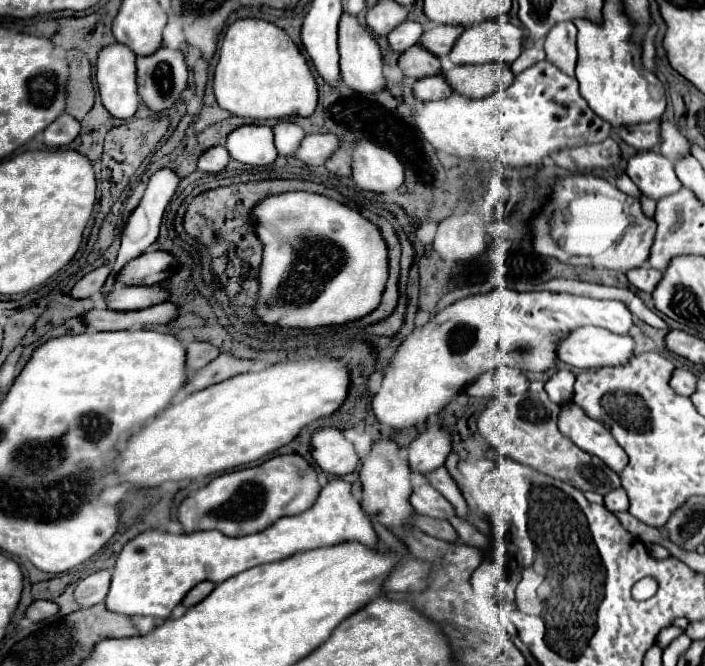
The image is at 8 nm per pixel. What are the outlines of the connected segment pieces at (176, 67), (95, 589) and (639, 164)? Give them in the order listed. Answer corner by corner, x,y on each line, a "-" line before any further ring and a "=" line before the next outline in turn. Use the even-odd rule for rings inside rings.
160,48
150,56
138,56
138,94
154,112
166,112
188,82
182,50
=
100,570
100,572
86,576
74,590
76,602
84,608
90,608
90,606
104,602
108,588
110,588
110,578
112,578
112,574
108,570
=
638,152
628,160
626,174
640,188
640,192
652,200
678,192
682,182
678,180
674,166
658,152

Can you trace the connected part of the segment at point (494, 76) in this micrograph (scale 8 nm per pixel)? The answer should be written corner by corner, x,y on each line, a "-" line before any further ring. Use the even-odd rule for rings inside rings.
498,62
480,66
454,66
444,72
444,78
454,92
470,100
486,98
498,90
506,90
514,82
510,66

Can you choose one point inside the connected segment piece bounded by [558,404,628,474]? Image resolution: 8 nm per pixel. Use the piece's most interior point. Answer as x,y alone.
587,434

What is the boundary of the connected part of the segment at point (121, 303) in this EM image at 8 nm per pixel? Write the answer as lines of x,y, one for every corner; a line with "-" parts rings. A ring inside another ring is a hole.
116,284
108,296
104,296
104,304
112,310
142,310
154,304
166,302
166,292
168,288
162,288
160,284
154,286
126,286
126,284
-
164,296
164,298
156,298

